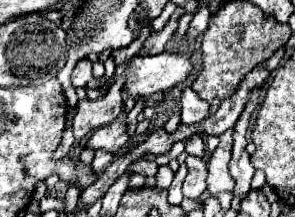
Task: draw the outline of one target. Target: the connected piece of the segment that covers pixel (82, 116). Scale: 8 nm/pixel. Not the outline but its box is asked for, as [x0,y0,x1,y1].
[73,66,125,140]

